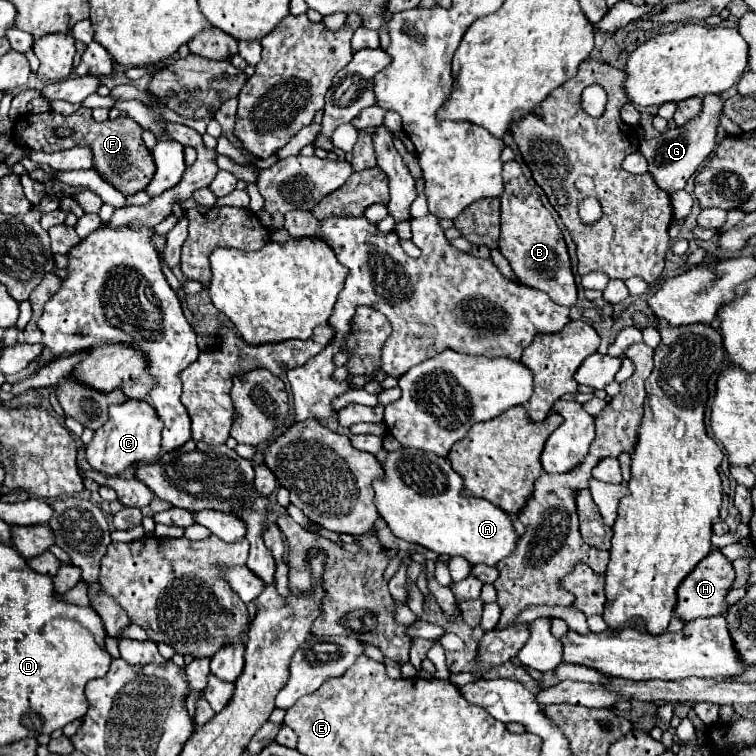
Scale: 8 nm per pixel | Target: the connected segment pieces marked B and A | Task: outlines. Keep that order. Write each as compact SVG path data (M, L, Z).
M518 161L504 163L504 195L500 197L500 251L508 259L518 283L544 291L558 305L572 307L578 301L572 263L560 227L552 213L542 205L540 195L528 183Z
M402 449L402 451L392 451L384 459L384 479L374 481L374 491L376 491L376 507L380 517L388 523L392 533L404 541L422 545L438 555L450 555L450 557L464 557L472 565L484 563L494 567L498 561L508 557L516 549L516 541L520 535L514 529L514 523L508 513L504 513L500 507L492 505L490 501L484 499L474 499L464 495L464 479L452 469L450 461L444 457L438 457L428 451L420 449Z

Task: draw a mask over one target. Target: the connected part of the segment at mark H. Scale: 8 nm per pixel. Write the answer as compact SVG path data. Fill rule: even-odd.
M716 549L710 551L698 565L696 569L680 583L678 589L678 599L674 605L674 617L678 617L680 621L694 621L696 617L714 617L714 615L722 615L728 611L728 603L726 603L726 595L732 589L734 583L734 569L732 563Z

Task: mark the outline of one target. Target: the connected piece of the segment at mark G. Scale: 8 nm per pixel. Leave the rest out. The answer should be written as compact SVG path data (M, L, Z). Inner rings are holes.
M720 95L716 97L704 97L702 99L702 111L692 117L692 121L686 121L682 127L666 129L662 135L654 139L640 139L640 151L650 163L650 173L654 175L658 187L662 187L668 193L674 193L678 189L684 189L690 175L698 169L700 163L712 153L716 145L716 133L722 117L724 99Z

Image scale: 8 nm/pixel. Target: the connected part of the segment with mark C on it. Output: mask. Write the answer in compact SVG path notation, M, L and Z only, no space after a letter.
M128 399L122 405L112 405L110 419L96 431L92 443L86 445L86 461L92 469L108 477L116 477L124 473L128 467L152 463L160 455L162 427L164 425L156 417L156 411L146 401Z

